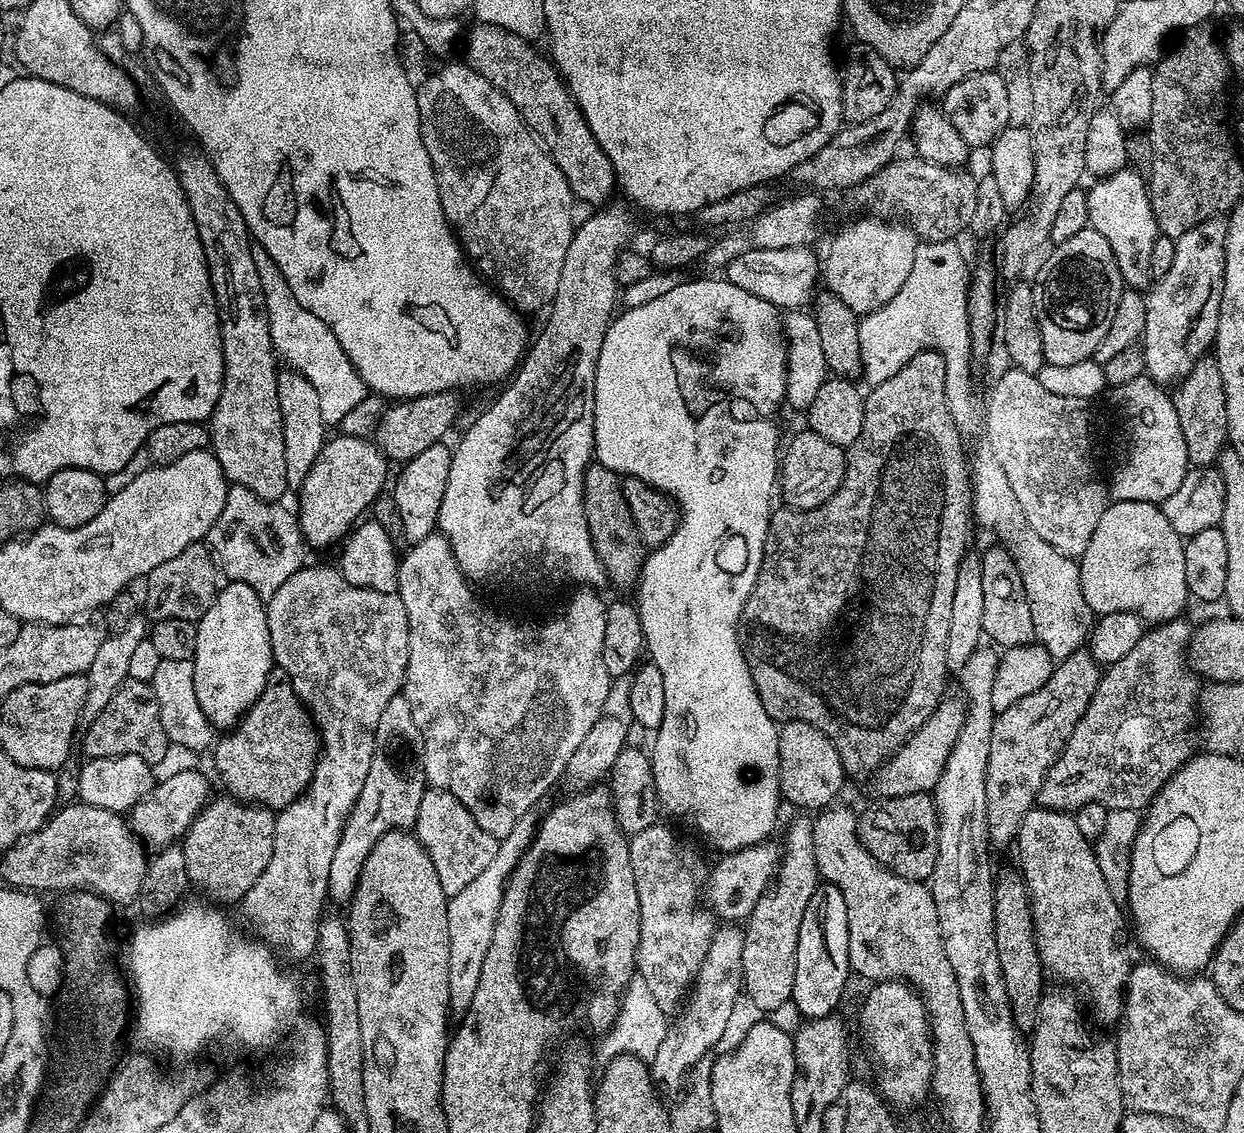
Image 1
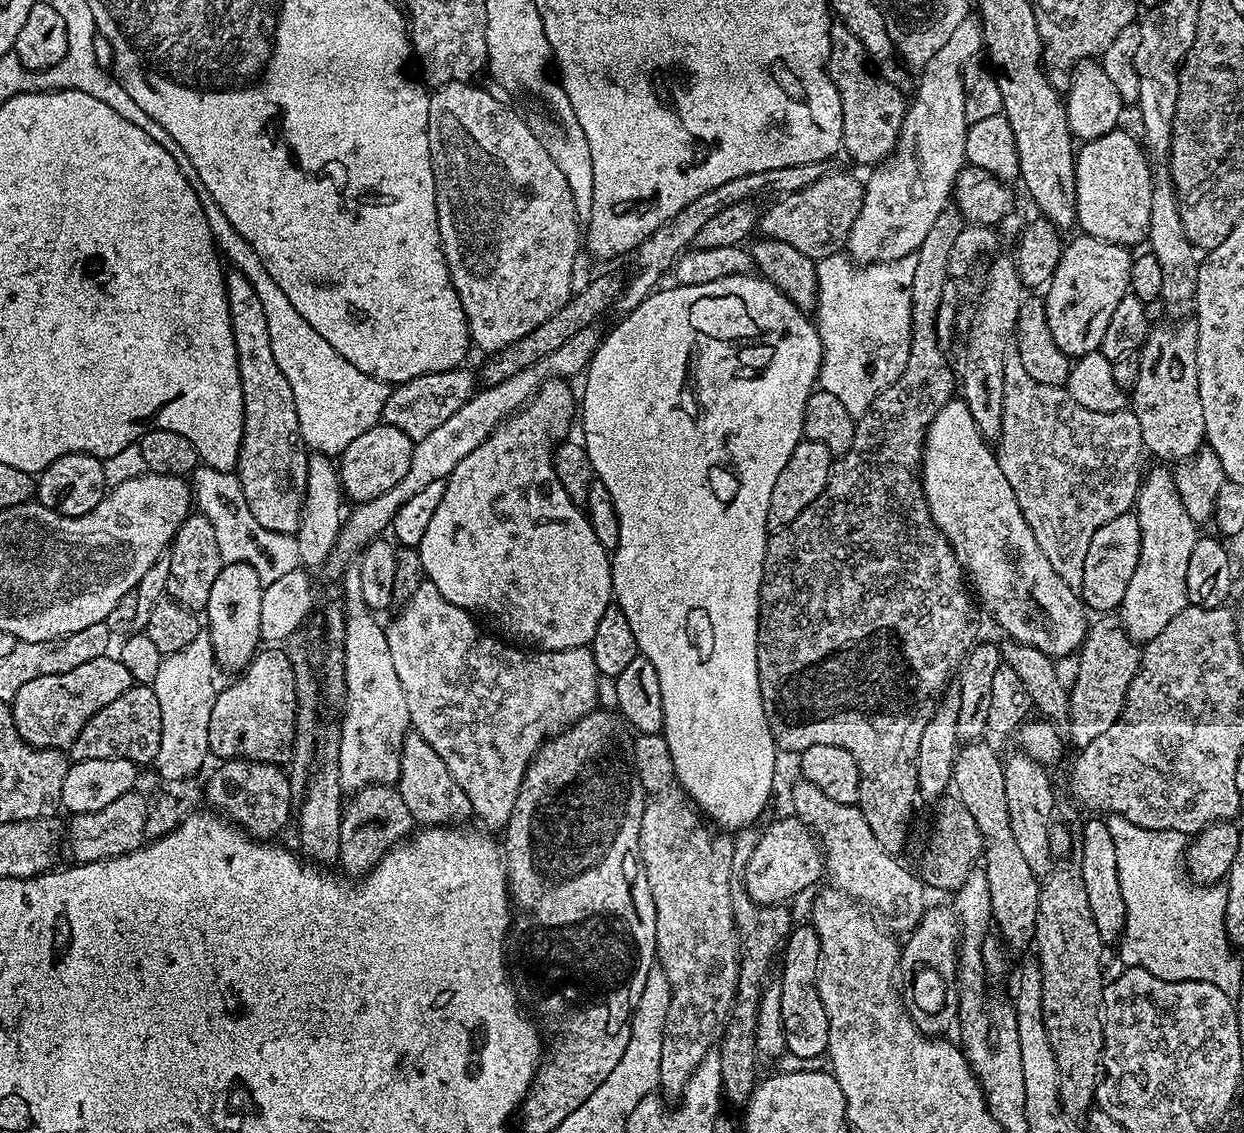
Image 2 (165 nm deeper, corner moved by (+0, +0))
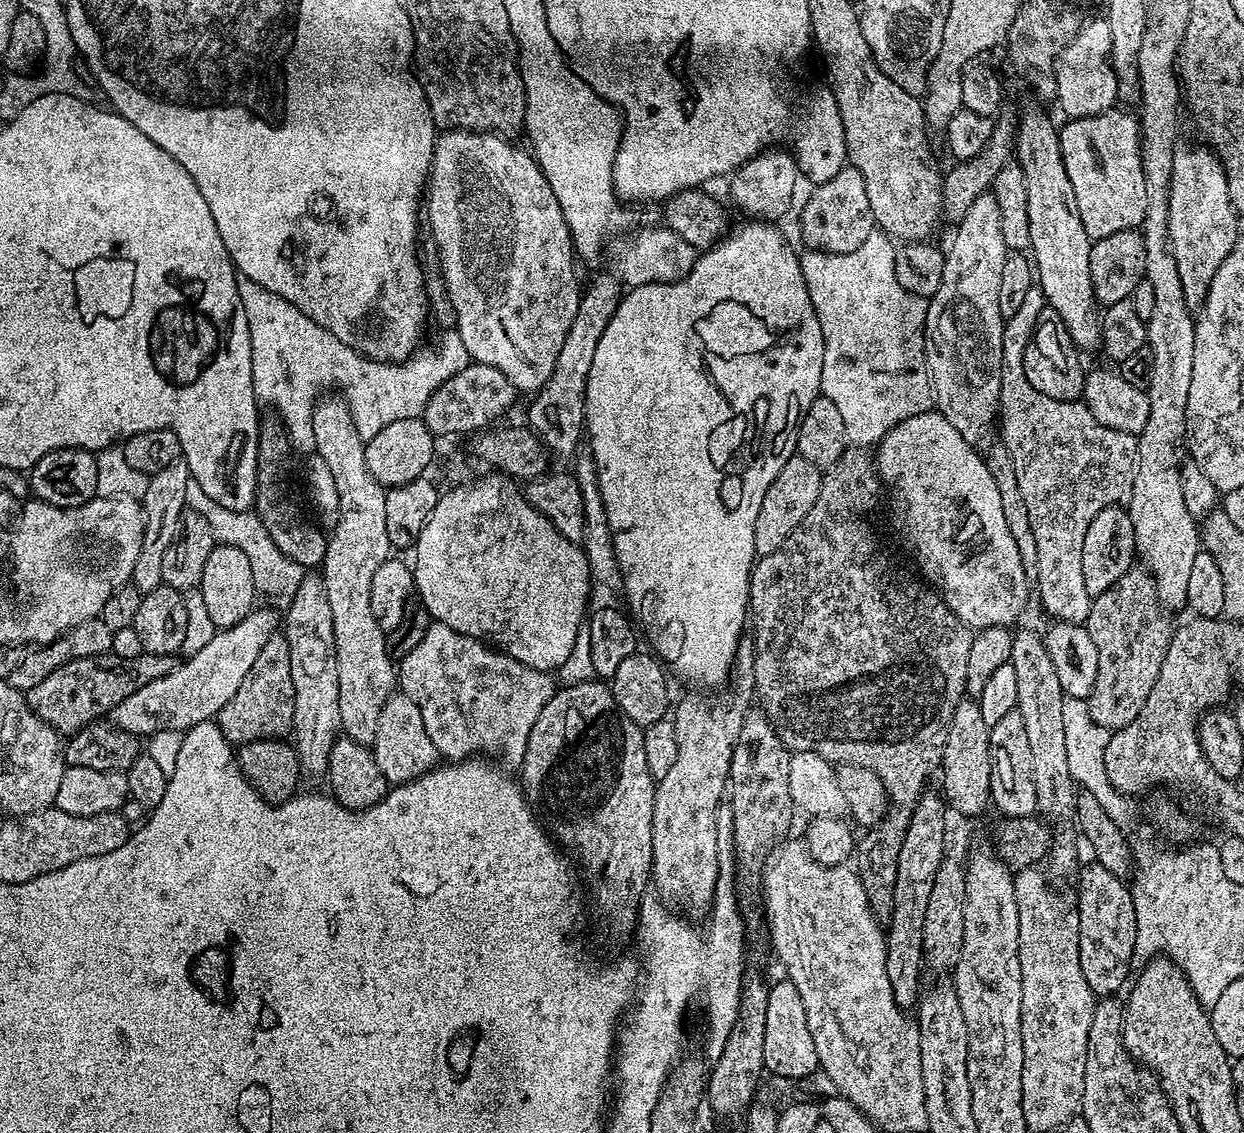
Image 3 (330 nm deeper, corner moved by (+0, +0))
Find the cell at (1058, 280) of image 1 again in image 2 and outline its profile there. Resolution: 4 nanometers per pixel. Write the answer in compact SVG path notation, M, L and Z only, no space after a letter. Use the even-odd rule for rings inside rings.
M1076 234L1069 244L1067 241L1063 245L1058 266L1042 296L1046 306L1046 326L1050 326L1050 334L1054 337L1058 350L1062 350L1062 354L1066 354L1070 358L1079 358L1099 349L1114 309L1118 307L1118 302L1122 302L1122 298L1129 295L1130 292L1128 283L1134 256L1133 253L1128 252L1131 251L1125 245L1111 244L1083 234Z

